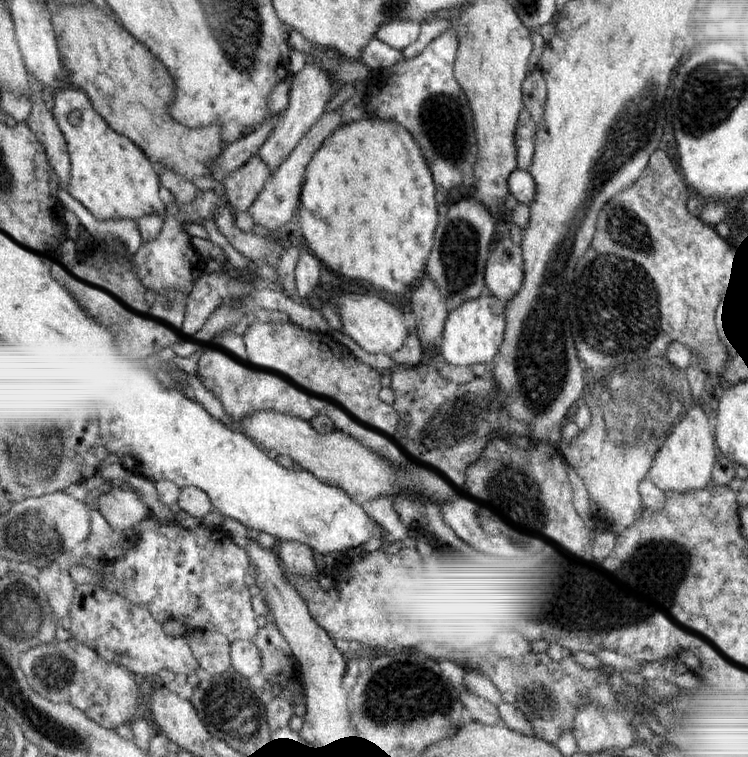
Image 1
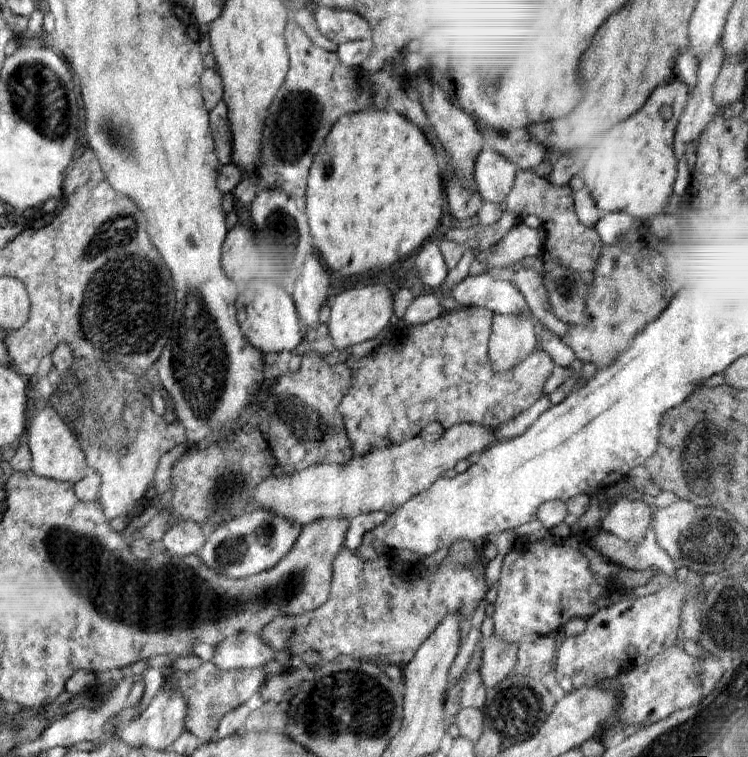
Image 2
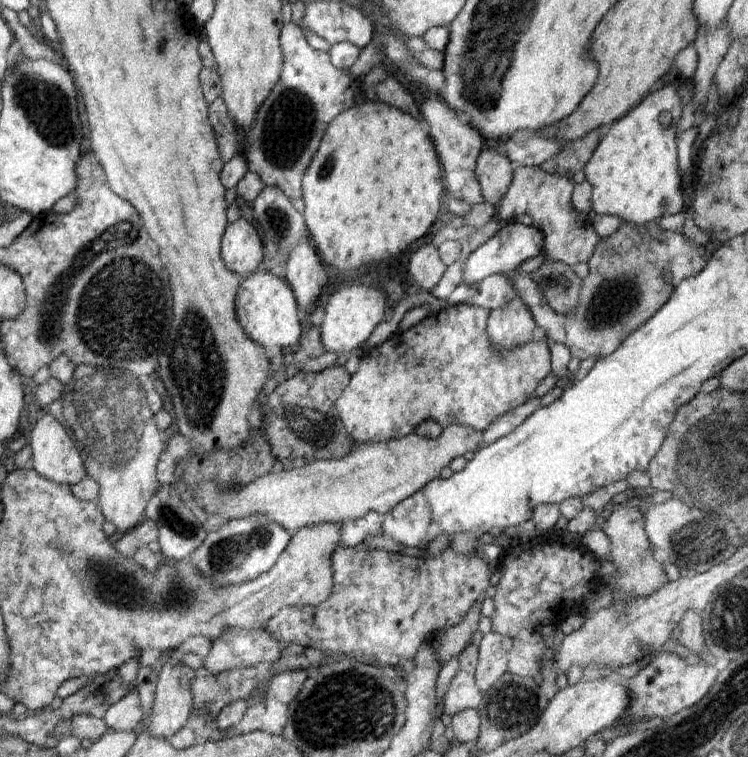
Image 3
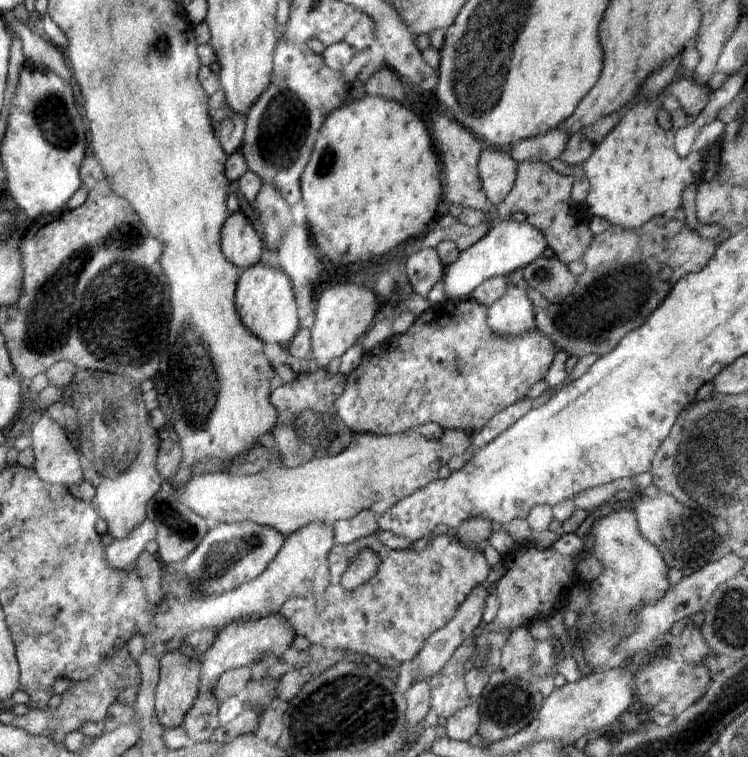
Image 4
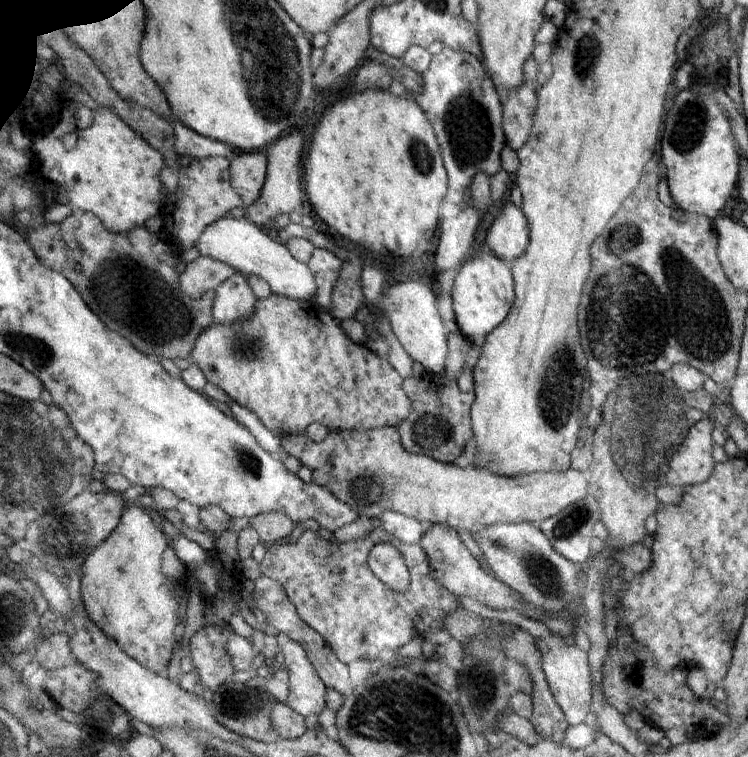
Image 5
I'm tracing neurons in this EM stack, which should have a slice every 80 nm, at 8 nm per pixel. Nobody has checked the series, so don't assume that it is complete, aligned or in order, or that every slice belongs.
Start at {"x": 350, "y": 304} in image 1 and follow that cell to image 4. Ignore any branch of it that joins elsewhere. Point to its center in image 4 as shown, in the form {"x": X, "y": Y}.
{"x": 344, "y": 313}

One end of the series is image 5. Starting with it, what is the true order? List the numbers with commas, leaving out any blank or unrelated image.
5, 4, 3, 2, 1

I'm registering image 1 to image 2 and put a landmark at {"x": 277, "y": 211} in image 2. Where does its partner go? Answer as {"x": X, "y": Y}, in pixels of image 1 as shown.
{"x": 467, "y": 217}

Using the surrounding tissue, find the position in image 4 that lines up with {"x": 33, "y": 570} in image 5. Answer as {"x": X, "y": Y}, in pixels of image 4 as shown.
{"x": 714, "y": 570}

